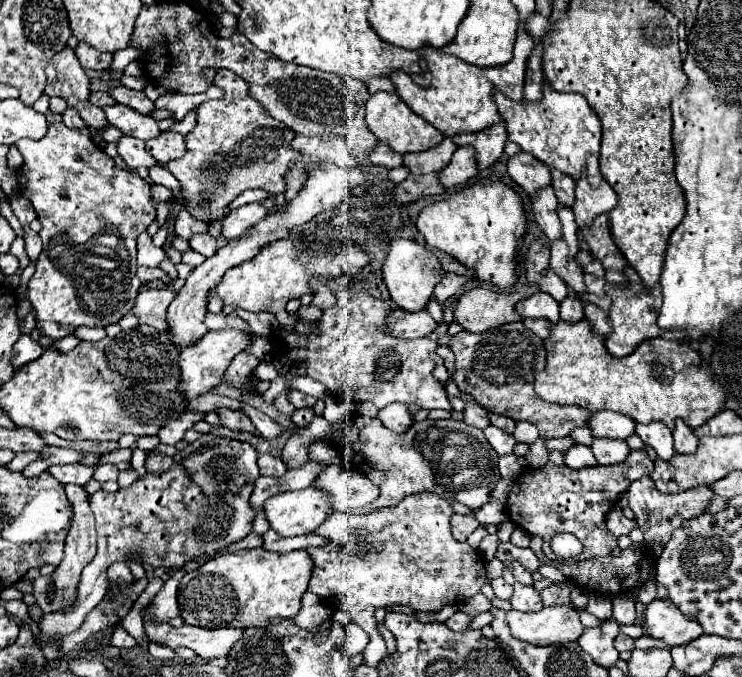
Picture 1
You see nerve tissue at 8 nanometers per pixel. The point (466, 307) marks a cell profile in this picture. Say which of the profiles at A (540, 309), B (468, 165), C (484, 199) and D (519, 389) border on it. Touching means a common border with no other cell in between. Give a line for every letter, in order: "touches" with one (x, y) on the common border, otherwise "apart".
A: touches (519, 301)
B: apart
C: touches (499, 288)
D: touches (491, 328)

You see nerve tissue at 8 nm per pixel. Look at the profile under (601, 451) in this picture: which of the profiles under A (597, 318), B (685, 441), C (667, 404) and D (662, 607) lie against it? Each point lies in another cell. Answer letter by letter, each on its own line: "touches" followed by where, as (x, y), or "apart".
A: apart
B: apart
C: apart
D: apart

